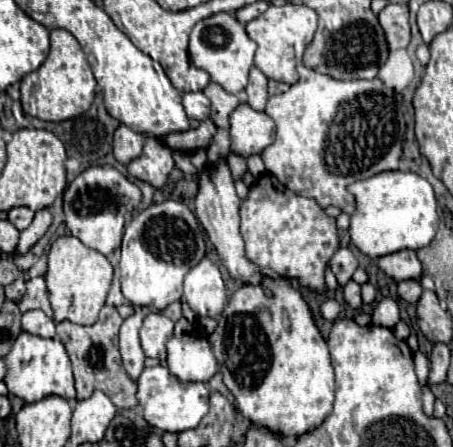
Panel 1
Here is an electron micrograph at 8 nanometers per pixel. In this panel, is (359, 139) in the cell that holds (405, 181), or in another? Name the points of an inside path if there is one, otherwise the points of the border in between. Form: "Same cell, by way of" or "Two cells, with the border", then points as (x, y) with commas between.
Two cells, with the border (351, 215), (355, 213), (356, 200), (348, 191), (348, 187), (353, 182), (371, 178), (375, 174), (381, 174), (381, 172), (400, 169)

